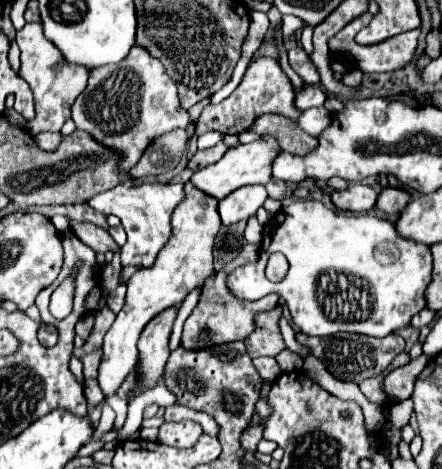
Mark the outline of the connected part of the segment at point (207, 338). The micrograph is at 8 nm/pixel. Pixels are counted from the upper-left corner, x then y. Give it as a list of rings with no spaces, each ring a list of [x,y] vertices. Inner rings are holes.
[[[247,244],[243,248],[243,252],[231,262],[227,264],[227,268],[219,270],[211,280],[207,280],[205,288],[203,288],[203,296],[199,300],[199,304],[195,306],[195,310],[191,312],[191,316],[185,320],[183,326],[183,336],[181,342],[185,348],[209,348],[215,344],[223,344],[223,342],[233,342],[233,340],[243,340],[251,330],[253,330],[253,316],[259,310],[271,310],[277,306],[279,296],[277,294],[267,294],[261,300],[255,302],[247,302],[247,300],[239,300],[237,296],[233,296],[227,288],[227,276],[231,274],[231,270],[237,270],[239,266],[251,264],[259,258],[259,244]]]

